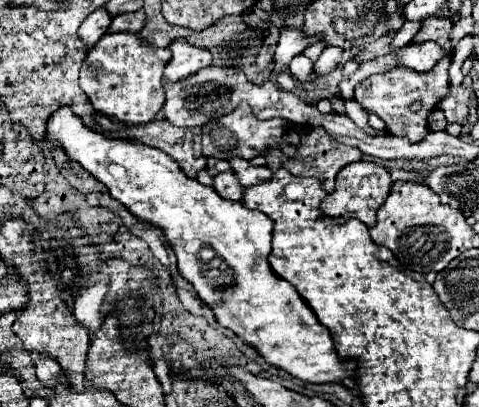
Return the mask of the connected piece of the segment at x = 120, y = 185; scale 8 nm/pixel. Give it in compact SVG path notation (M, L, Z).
M61 107L61 111L57 111L57 113L53 113L53 115L49 117L47 135L45 135L45 137L47 137L49 143L61 145L71 161L81 163L81 167L83 167L85 171L89 171L97 181L101 181L103 185L107 185L111 197L117 199L119 203L123 203L123 205L125 205L139 221L151 223L151 225L155 225L155 227L159 227L159 229L163 231L165 239L169 241L169 245L171 245L171 249L173 249L173 253L177 255L177 267L179 267L181 277L187 279L187 281L195 287L199 299L205 301L205 303L211 307L211 311L215 313L217 323L219 323L221 327L231 329L239 339L243 339L243 343L255 347L257 353L259 353L269 365L279 367L279 369L287 371L289 375L293 375L293 377L297 377L297 379L301 379L301 381L307 381L307 383L341 383L343 379L355 377L357 361L341 359L341 357L337 355L337 351L335 351L335 347L333 347L333 341L331 341L331 335L329 335L327 327L323 327L323 325L317 321L317 317L315 317L315 313L311 311L311 307L301 299L301 295L297 295L297 289L295 289L289 281L285 281L285 279L281 279L279 275L275 275L273 269L269 267L267 257L269 257L269 253L271 253L271 231L273 231L273 221L271 221L265 213L261 213L261 211L251 211L251 209L247 209L247 207L245 207L243 203L239 203L239 201L227 201L227 199L219 197L217 191L215 191L213 187L201 185L197 179L189 179L189 177L177 167L177 163L173 163L173 159L169 159L169 155L165 155L165 153L161 153L161 151L157 151L157 149L153 149L153 147L145 147L145 143L133 143L133 141L129 141L129 139L113 139L113 137L107 137L105 133L97 133L95 129L83 127L81 119L79 119L77 115L73 115L71 107Z

